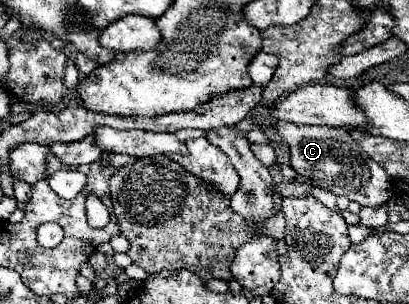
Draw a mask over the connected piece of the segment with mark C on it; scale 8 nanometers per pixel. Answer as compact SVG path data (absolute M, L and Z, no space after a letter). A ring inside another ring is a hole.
M279 122L275 130L291 148L291 168L311 186L371 208L387 204L393 196L387 172L361 150L349 130L333 126L297 126L291 122Z

